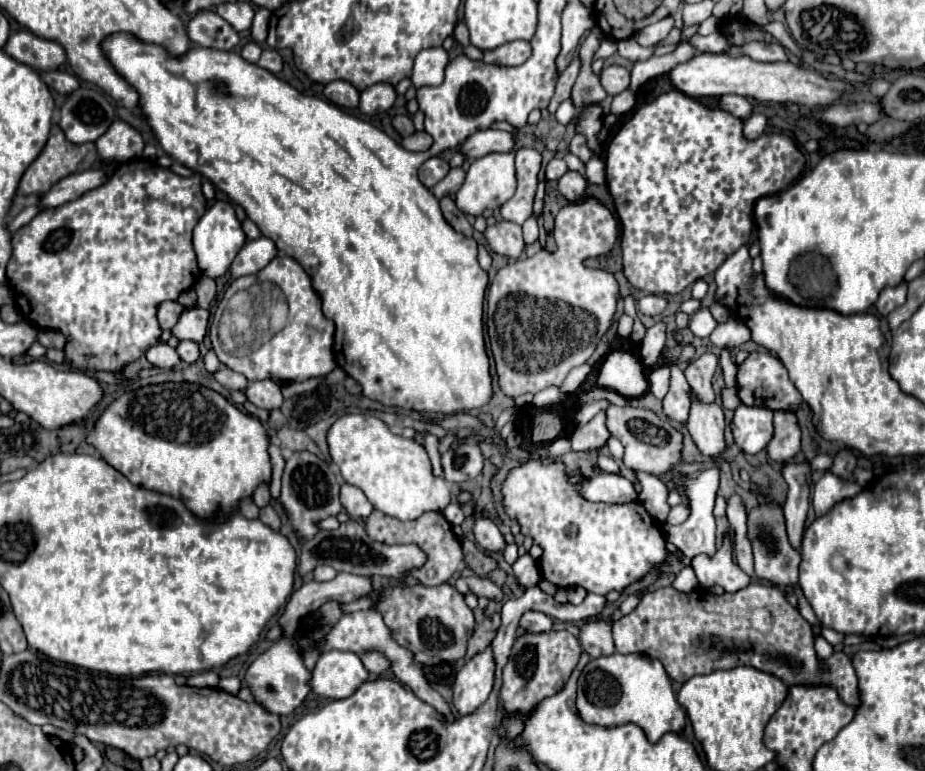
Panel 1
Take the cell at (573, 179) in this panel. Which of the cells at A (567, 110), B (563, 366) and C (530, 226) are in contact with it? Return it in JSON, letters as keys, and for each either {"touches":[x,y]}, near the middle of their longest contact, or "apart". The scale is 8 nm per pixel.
{"A":"apart","B":{"touches":[578,200]},"C":"apart"}

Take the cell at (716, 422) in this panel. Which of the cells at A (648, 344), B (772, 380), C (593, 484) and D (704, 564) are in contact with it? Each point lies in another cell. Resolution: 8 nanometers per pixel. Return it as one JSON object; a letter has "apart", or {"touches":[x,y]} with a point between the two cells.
{"A":"apart","B":"apart","C":"apart","D":"apart"}

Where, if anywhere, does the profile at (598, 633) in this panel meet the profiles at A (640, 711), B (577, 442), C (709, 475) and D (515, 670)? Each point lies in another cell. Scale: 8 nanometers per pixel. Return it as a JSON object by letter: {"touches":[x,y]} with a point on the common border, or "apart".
{"A":{"touches":[602,656]},"B":"apart","C":"apart","D":{"touches":[581,644]}}

